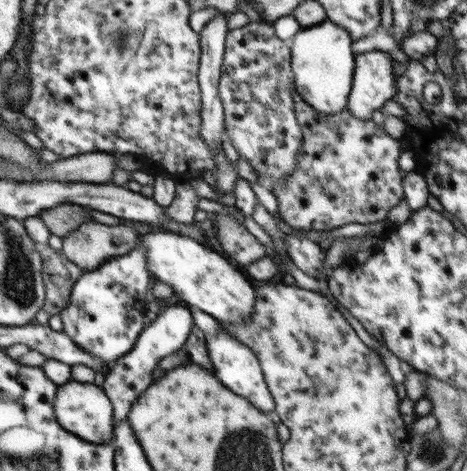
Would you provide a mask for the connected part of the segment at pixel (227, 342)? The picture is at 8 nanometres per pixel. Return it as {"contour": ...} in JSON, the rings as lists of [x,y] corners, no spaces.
{"contour":[[[191,308],[194,325],[205,335],[207,350],[211,358],[211,365],[214,368],[213,373],[216,378],[230,388],[234,394],[247,398],[258,410],[264,413],[270,413],[275,410],[275,402],[269,388],[264,381],[262,368],[256,355],[250,348],[228,335],[220,322],[216,321],[210,314],[202,310]]]}

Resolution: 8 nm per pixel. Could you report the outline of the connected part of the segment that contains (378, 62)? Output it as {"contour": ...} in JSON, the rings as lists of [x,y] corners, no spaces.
{"contour":[[[384,51],[355,55],[352,88],[347,109],[356,118],[372,119],[375,110],[381,110],[399,91],[393,77],[392,57]]]}

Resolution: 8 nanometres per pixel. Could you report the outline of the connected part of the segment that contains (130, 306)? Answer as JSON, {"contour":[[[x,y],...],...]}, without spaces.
{"contour":[[[138,244],[128,254],[105,262],[102,268],[80,274],[69,294],[69,304],[59,316],[64,326],[63,332],[74,341],[74,344],[80,346],[80,349],[84,349],[84,352],[112,364],[134,347],[144,329],[143,318],[147,312],[149,291],[153,283],[145,262],[145,250]]]}

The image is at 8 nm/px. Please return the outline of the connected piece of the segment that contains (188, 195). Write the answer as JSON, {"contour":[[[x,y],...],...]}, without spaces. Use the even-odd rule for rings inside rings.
{"contour":[[[178,176],[173,177],[175,180],[175,197],[173,201],[165,208],[166,214],[173,221],[182,224],[193,224],[194,214],[196,214],[197,204],[200,200],[194,188],[188,183],[181,183]]]}

